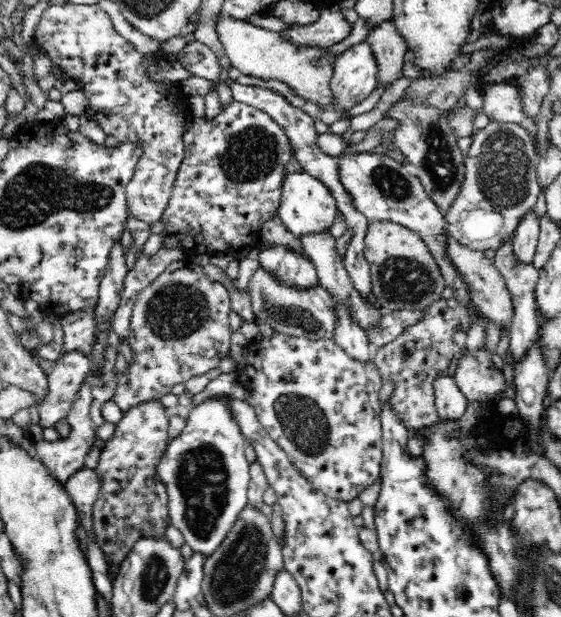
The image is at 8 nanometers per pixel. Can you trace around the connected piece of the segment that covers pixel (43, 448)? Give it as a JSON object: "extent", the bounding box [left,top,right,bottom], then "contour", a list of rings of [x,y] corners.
{"extent":[33,379,100,485],"contour":[[[86,379],[82,380],[78,395],[80,395],[80,397],[76,397],[72,410],[70,410],[69,414],[66,416],[66,421],[71,427],[69,437],[66,437],[65,439],[60,438],[53,442],[45,440],[38,441],[34,443],[33,447],[35,456],[37,456],[39,461],[47,467],[51,476],[53,476],[57,482],[64,485],[68,482],[70,474],[74,474],[74,472],[78,472],[78,470],[82,468],[84,458],[86,458],[90,446],[100,444],[97,435],[94,433],[92,426],[90,425],[91,420],[89,411],[92,400],[90,399],[90,385]]]}

